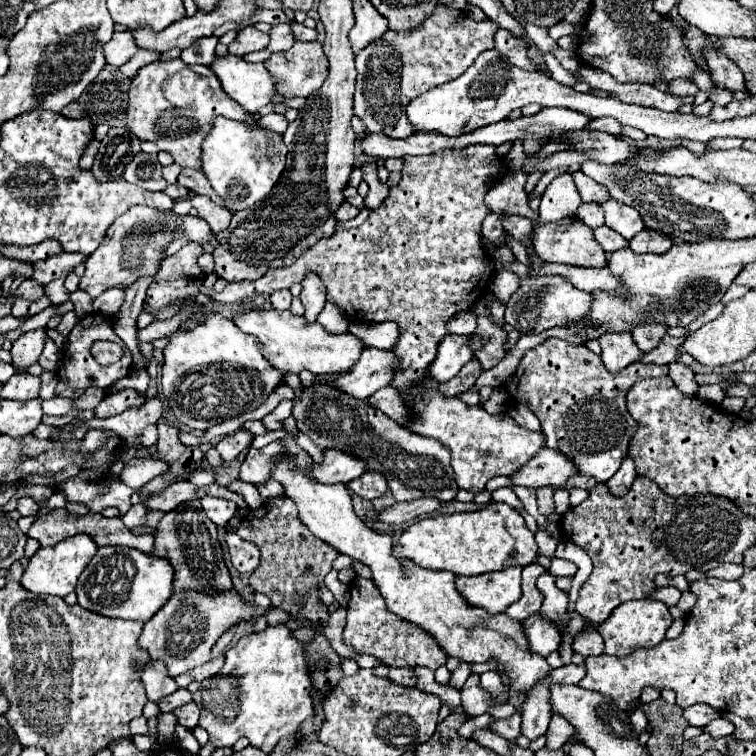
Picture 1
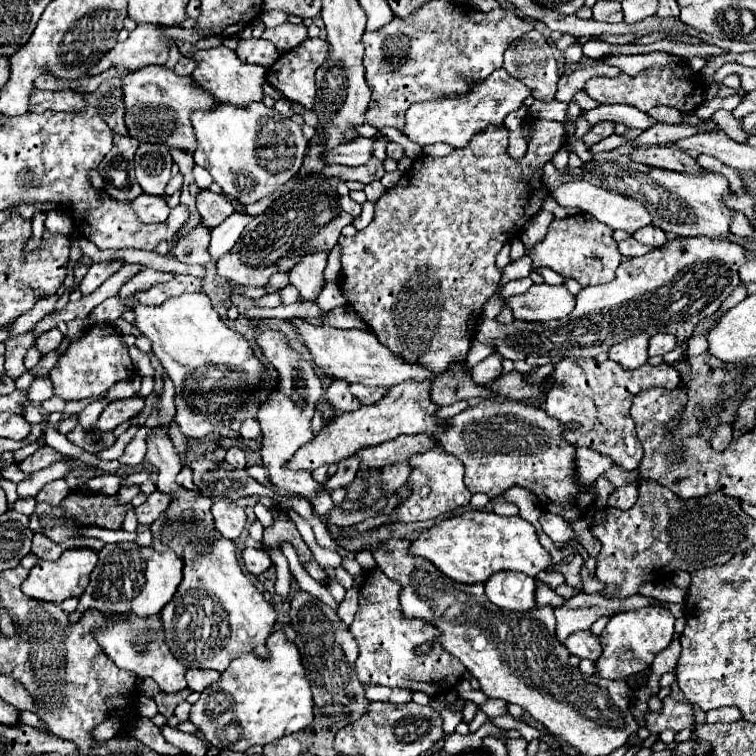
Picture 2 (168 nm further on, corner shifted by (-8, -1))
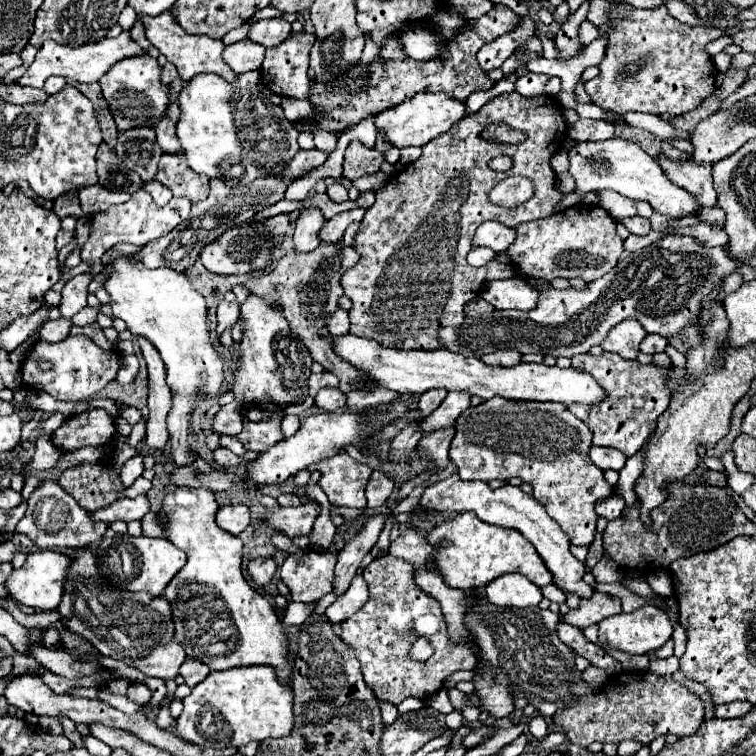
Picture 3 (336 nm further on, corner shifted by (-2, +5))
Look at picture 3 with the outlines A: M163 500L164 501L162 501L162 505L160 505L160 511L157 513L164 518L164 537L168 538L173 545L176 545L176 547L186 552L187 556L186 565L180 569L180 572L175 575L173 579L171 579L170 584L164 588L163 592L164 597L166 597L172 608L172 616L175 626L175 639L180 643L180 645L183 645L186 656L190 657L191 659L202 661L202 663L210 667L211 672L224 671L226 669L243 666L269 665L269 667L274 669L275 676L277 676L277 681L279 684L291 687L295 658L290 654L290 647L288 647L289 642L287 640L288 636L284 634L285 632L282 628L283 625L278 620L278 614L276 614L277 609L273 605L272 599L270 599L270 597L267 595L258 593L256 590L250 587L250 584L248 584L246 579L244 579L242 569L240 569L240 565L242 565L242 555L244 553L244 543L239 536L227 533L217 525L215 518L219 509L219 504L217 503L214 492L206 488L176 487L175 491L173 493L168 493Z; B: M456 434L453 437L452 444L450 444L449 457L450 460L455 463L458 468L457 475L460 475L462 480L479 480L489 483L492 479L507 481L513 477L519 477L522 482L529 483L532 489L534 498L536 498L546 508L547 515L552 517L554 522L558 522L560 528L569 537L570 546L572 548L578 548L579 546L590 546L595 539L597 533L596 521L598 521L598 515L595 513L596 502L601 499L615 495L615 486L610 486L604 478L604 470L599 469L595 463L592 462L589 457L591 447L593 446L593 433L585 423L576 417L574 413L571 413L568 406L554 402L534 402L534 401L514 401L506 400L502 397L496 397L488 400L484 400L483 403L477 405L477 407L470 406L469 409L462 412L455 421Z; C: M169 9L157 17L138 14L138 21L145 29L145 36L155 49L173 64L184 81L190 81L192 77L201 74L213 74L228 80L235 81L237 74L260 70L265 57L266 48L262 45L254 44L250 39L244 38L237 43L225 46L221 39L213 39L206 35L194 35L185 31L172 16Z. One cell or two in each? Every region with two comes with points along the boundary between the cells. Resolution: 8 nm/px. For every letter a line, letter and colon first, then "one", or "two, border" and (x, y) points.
A: one
B: one
C: two, border (225, 46), (221, 57), (236, 74)

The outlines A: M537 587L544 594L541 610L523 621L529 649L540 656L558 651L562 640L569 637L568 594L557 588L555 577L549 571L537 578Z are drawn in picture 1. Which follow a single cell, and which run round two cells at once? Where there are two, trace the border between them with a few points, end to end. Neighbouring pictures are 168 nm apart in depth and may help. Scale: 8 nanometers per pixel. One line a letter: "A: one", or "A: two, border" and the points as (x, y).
A: two, border (540, 611), (544, 618), (557, 626), (562, 639)

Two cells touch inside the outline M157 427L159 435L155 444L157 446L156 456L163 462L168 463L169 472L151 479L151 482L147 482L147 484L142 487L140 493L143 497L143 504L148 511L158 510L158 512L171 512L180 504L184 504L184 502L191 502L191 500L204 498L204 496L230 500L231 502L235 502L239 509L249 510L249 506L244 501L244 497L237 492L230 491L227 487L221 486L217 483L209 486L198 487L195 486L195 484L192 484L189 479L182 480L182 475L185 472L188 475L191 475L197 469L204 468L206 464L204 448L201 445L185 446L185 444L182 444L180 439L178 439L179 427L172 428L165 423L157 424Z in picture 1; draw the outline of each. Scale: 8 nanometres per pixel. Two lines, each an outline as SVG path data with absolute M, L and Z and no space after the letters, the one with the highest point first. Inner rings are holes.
M165 423L157 424L157 427L159 435L155 444L156 456L168 463L169 472L147 482L140 491L143 498L161 492L166 486L172 485L172 482L181 479L185 472L191 475L206 464L203 446L182 444L178 439L179 427L172 428Z
M179 479L172 482L172 485L166 486L161 492L143 498L143 504L148 511L158 510L158 512L167 513L175 510L184 502L191 502L191 500L204 498L204 496L230 500L235 502L239 509L249 510L249 506L241 494L230 491L229 488L217 483L198 487L192 484L189 479Z

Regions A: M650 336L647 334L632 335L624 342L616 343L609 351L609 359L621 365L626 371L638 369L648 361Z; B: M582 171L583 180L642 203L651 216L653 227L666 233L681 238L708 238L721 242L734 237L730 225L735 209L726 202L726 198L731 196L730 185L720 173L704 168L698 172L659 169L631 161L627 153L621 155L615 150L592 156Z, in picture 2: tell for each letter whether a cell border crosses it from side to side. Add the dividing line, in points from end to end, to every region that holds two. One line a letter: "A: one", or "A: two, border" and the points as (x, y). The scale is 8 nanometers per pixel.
A: one
B: one

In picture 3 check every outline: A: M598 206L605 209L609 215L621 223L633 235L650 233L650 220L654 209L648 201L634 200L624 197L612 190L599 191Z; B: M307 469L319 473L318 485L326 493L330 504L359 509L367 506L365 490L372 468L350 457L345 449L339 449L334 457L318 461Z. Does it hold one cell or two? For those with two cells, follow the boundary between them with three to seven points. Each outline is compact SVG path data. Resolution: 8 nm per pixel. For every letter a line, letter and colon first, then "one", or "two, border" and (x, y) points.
A: two, border (647, 218), (631, 215), (623, 217), (619, 221)
B: one

